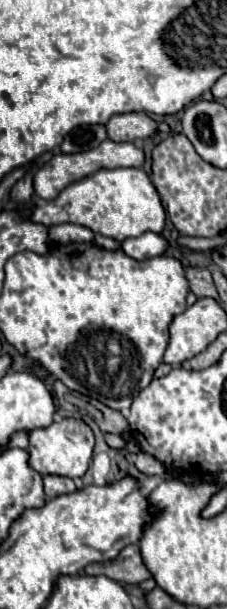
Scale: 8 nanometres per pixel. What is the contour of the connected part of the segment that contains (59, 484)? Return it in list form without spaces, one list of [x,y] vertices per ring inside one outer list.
[[[43,476],[43,482],[45,482],[45,494],[49,498],[61,496],[61,494],[69,494],[69,492],[77,490],[73,480],[65,478],[65,476]]]

